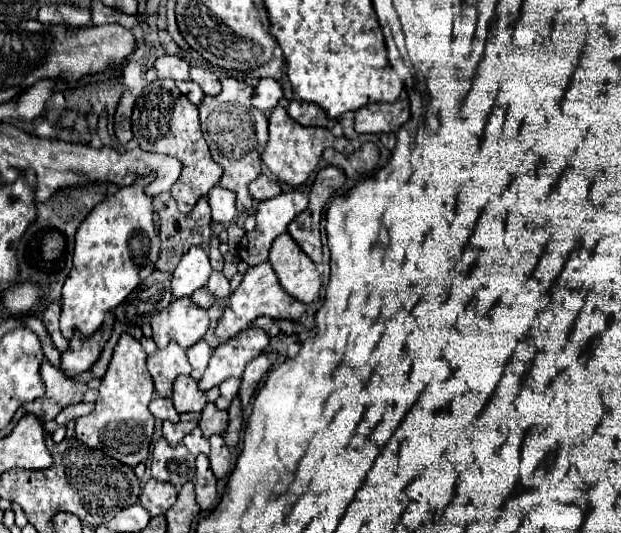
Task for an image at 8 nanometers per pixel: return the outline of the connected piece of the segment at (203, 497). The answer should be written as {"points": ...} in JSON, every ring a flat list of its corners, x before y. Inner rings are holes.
{"points":[[205,454,197,456,197,480,195,480,197,504,203,512,211,510,217,500,217,478,209,468,209,458]]}

